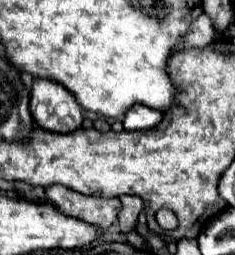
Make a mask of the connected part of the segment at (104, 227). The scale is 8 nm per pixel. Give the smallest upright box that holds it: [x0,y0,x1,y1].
[46,185,122,231]

